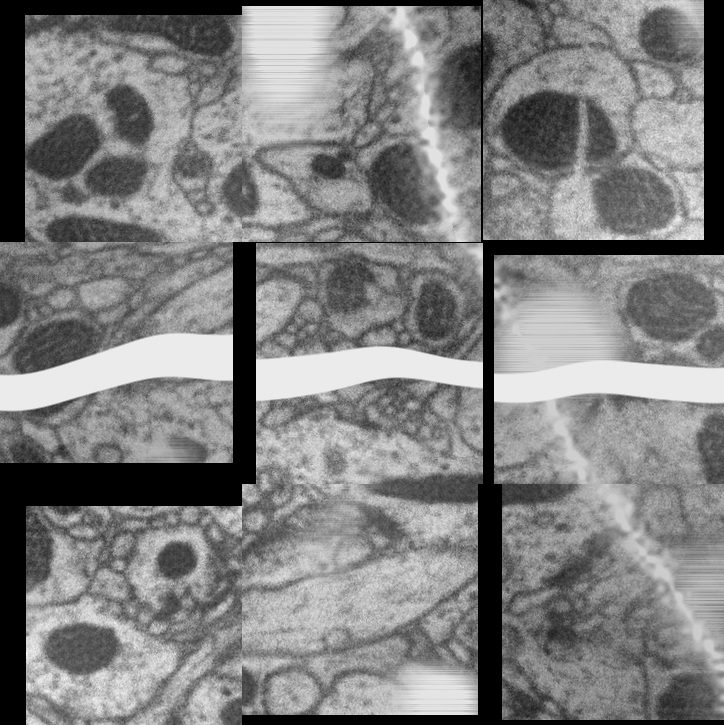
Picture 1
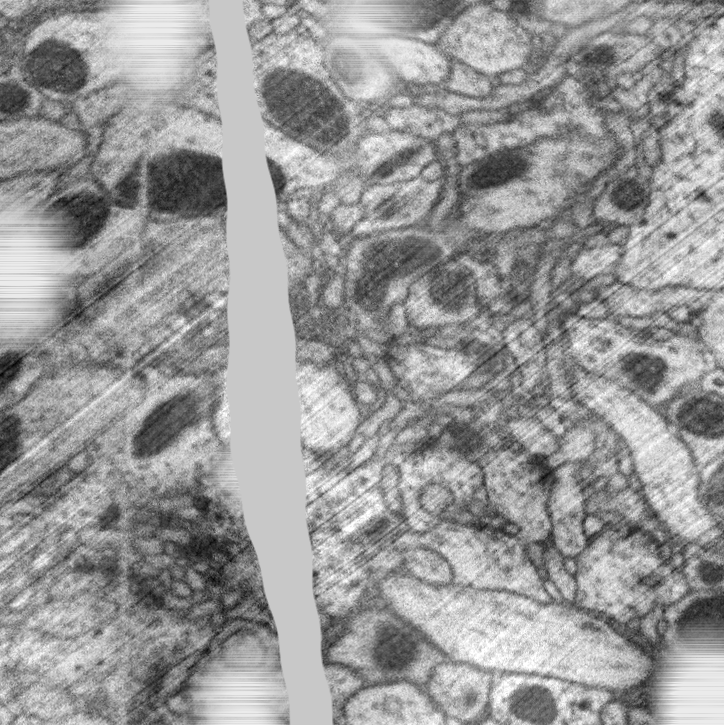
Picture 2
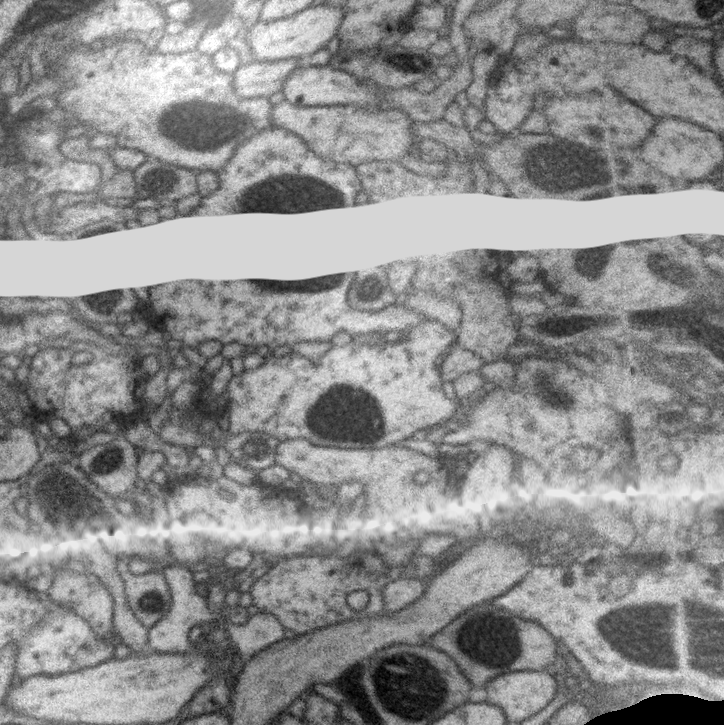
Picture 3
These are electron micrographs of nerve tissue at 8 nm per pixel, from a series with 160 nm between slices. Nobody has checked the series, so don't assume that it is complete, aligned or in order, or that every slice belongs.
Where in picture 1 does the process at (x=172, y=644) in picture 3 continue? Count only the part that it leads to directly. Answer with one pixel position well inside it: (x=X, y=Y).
(x=168, y=563)

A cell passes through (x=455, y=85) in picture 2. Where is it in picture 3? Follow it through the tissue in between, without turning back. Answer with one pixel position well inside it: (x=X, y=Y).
(x=253, y=81)

